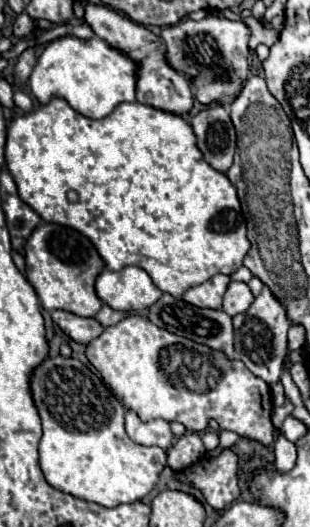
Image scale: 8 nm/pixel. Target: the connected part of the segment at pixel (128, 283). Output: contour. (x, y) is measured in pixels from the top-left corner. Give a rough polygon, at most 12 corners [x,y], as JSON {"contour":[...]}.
{"contour":[[141,267],[103,269],[109,307],[143,313],[163,295]]}

